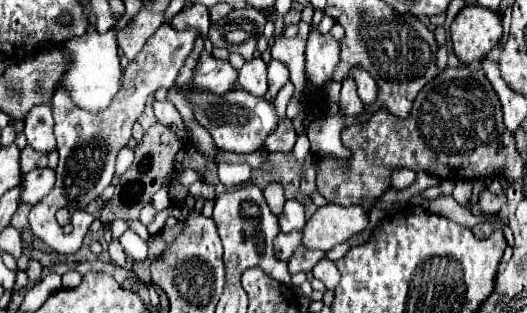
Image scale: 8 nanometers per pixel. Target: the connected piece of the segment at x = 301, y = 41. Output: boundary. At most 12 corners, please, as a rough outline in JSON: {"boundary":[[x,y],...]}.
{"boundary":[[299,22],[295,38],[273,44],[275,60],[289,68],[293,96],[304,92],[305,40],[309,28]]}

